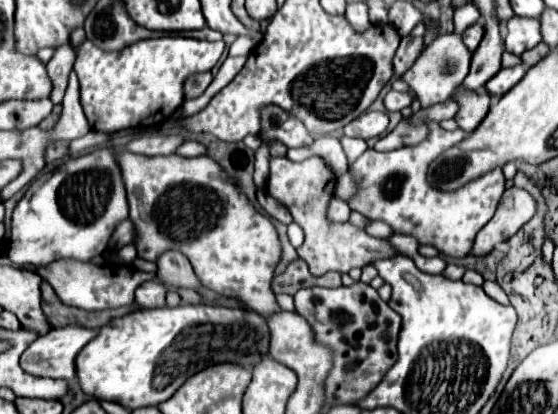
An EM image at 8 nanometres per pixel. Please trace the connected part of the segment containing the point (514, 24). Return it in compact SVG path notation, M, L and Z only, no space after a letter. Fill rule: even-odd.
M513 16L505 28L505 48L511 54L521 56L525 50L535 48L541 42L541 24L535 18Z

